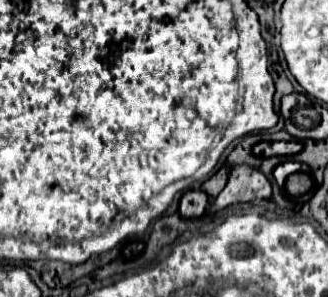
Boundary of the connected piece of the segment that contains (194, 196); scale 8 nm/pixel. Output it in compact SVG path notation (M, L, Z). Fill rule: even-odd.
M186 191L180 198L182 217L200 217L208 207L208 193L204 191Z

